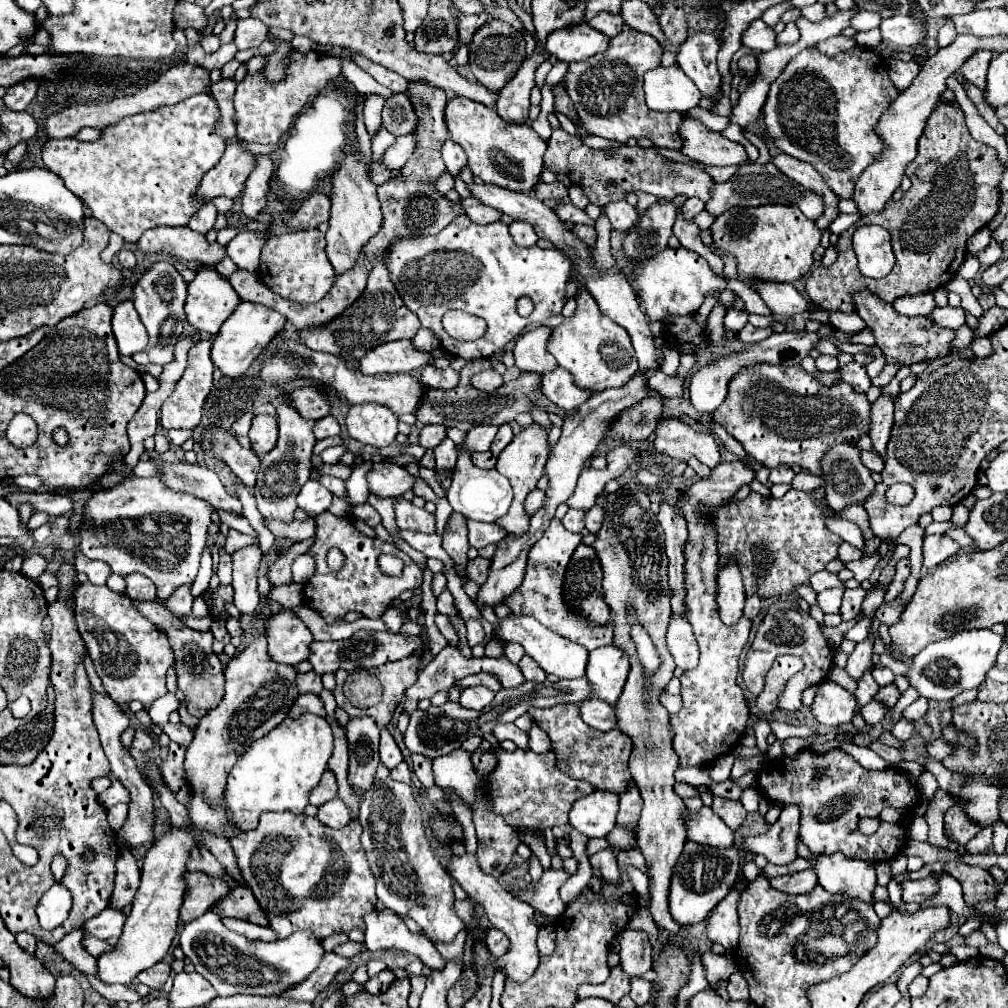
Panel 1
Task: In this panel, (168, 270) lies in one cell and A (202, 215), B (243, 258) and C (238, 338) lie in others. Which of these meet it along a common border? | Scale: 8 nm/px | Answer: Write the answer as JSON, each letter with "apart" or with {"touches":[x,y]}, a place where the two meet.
{"A":"apart","B":"apart","C":"apart"}

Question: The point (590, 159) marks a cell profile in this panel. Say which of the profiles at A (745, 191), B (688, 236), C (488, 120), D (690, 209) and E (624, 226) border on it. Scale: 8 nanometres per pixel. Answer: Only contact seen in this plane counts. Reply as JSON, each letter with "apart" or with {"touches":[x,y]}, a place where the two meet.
{"A":{"touches":[709,193]},"B":{"touches":[679,194]},"C":{"touches":[544,155]},"D":{"touches":[698,198]},"E":{"touches":[613,201]}}

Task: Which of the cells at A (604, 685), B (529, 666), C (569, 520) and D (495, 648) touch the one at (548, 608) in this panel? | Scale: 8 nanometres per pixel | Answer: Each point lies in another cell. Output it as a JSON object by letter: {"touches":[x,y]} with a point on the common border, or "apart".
{"A":{"touches":[601,646]},"B":"apart","C":{"touches":[568,530]},"D":"apart"}

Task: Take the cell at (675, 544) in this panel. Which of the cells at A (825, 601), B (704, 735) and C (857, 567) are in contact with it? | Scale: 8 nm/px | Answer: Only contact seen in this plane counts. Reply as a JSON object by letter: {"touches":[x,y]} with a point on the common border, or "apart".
{"A":"apart","B":{"touches":[684,565]},"C":"apart"}

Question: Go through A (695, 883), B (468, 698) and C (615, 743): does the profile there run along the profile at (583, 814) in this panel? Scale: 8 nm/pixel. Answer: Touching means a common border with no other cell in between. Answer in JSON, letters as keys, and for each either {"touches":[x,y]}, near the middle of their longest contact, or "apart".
{"A":"apart","B":"apart","C":{"touches":[607,790]}}

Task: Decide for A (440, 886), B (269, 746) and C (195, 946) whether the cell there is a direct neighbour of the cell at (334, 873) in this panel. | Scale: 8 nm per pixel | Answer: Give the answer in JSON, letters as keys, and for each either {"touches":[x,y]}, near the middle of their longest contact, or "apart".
{"A":{"touches":[366,858]},"B":{"touches":[271,811]},"C":{"touches":[301,930]}}

